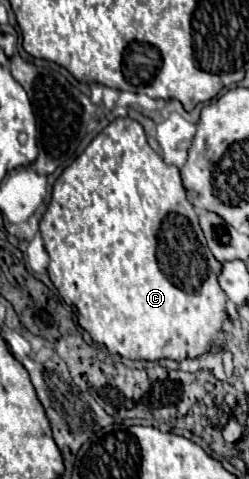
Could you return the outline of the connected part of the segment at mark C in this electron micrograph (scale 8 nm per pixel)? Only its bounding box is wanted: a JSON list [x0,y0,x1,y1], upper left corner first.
[40,118,226,360]

